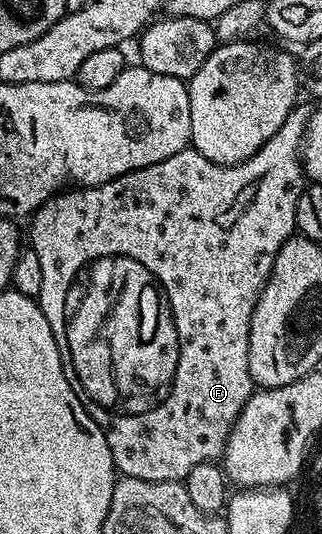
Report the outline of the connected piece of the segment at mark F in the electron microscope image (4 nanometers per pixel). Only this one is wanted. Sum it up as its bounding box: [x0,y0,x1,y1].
[29,112,305,482]

